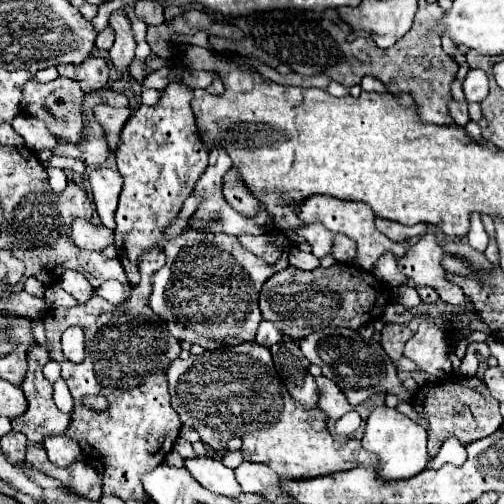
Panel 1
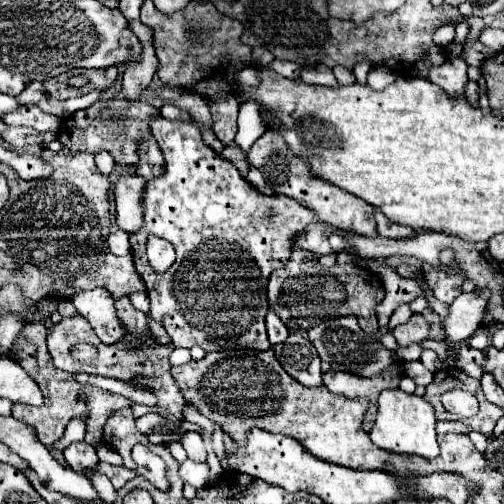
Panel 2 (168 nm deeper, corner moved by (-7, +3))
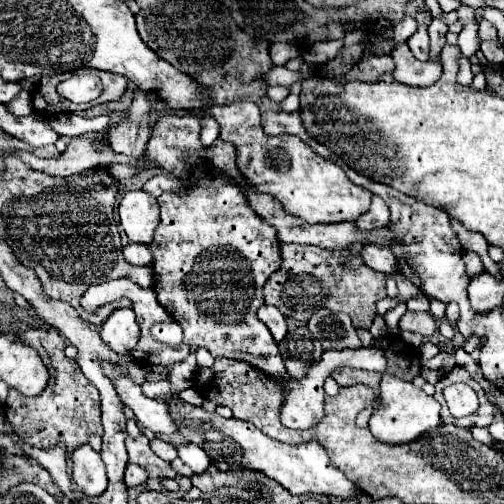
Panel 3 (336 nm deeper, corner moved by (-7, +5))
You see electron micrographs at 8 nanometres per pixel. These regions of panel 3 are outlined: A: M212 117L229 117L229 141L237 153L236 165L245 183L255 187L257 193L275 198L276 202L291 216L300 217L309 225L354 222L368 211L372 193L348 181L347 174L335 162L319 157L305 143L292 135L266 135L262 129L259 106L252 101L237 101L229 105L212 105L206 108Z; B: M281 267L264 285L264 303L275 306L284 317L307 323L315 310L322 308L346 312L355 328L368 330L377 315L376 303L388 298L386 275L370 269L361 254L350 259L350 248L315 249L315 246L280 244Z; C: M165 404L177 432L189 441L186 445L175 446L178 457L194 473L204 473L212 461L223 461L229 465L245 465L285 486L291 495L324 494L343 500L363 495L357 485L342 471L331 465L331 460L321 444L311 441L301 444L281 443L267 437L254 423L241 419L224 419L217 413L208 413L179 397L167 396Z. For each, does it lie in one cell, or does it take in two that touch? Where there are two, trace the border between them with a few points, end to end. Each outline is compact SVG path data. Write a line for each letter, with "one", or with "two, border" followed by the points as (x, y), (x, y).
A: one
B: one
C: two, border (189, 442), (198, 444), (212, 460)

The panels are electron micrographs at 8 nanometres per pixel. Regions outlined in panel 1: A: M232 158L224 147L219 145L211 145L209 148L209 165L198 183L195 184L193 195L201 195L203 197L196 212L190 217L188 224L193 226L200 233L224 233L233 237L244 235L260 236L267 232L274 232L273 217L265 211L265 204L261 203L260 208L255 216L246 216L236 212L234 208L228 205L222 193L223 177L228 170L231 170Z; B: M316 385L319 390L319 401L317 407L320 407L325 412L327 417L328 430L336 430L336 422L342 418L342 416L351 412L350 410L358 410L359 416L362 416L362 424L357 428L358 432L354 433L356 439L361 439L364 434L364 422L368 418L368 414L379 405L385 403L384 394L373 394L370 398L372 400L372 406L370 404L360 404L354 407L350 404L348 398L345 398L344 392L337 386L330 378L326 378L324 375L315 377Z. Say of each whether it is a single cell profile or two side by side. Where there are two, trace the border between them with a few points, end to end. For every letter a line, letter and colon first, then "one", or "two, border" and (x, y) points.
A: one
B: one

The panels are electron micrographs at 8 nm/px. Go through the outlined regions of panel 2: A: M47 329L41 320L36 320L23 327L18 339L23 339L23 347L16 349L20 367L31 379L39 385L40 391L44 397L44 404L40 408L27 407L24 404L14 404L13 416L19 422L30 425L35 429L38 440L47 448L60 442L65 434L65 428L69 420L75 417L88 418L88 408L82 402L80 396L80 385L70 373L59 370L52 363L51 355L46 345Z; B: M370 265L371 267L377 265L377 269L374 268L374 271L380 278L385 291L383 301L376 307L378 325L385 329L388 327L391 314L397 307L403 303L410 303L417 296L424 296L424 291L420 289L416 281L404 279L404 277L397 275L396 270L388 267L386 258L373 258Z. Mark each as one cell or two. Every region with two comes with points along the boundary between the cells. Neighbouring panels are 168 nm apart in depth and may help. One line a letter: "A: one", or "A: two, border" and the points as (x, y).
A: one
B: one

